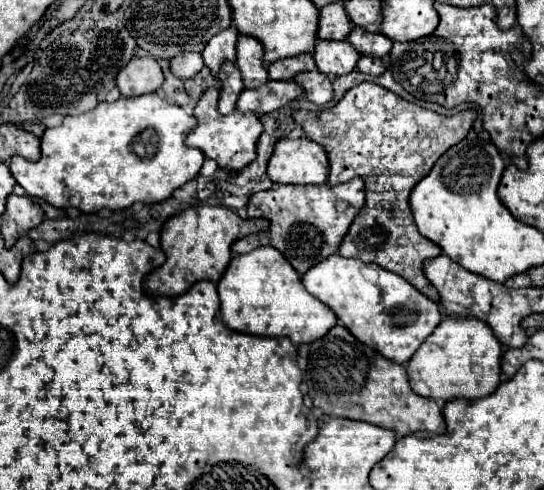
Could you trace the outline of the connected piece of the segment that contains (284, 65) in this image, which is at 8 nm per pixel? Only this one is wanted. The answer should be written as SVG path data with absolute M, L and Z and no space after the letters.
M299 54L291 58L277 60L269 66L269 78L271 80L291 80L295 74L305 72L305 70L315 70L315 62L311 54Z

